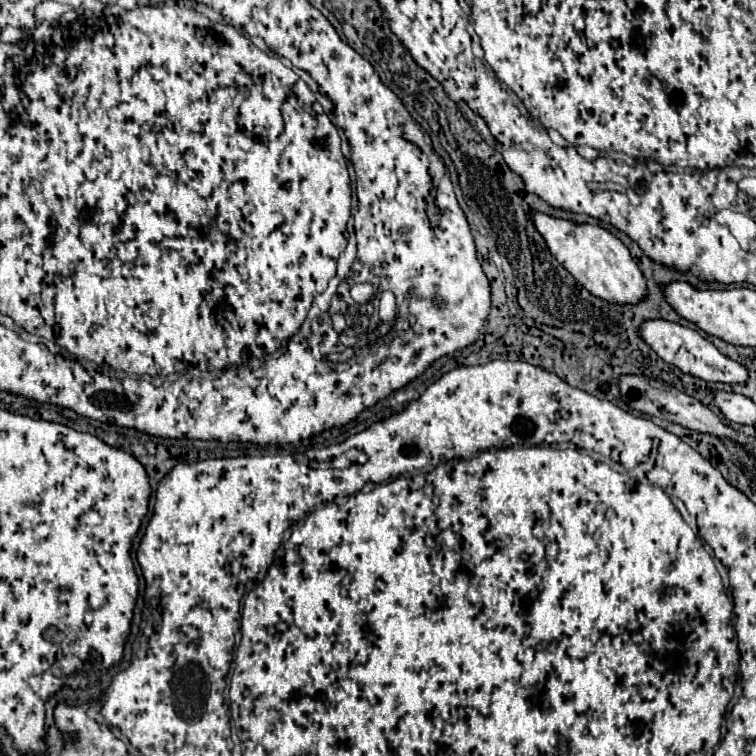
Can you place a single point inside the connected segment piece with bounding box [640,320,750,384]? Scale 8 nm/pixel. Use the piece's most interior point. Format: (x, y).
(685, 348)

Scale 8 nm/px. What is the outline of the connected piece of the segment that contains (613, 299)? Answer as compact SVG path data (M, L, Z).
M532 214L532 220L556 260L594 296L610 304L638 304L644 296L648 296L646 278L632 260L630 250L608 230L592 224L576 226L568 220L554 220L546 214Z

